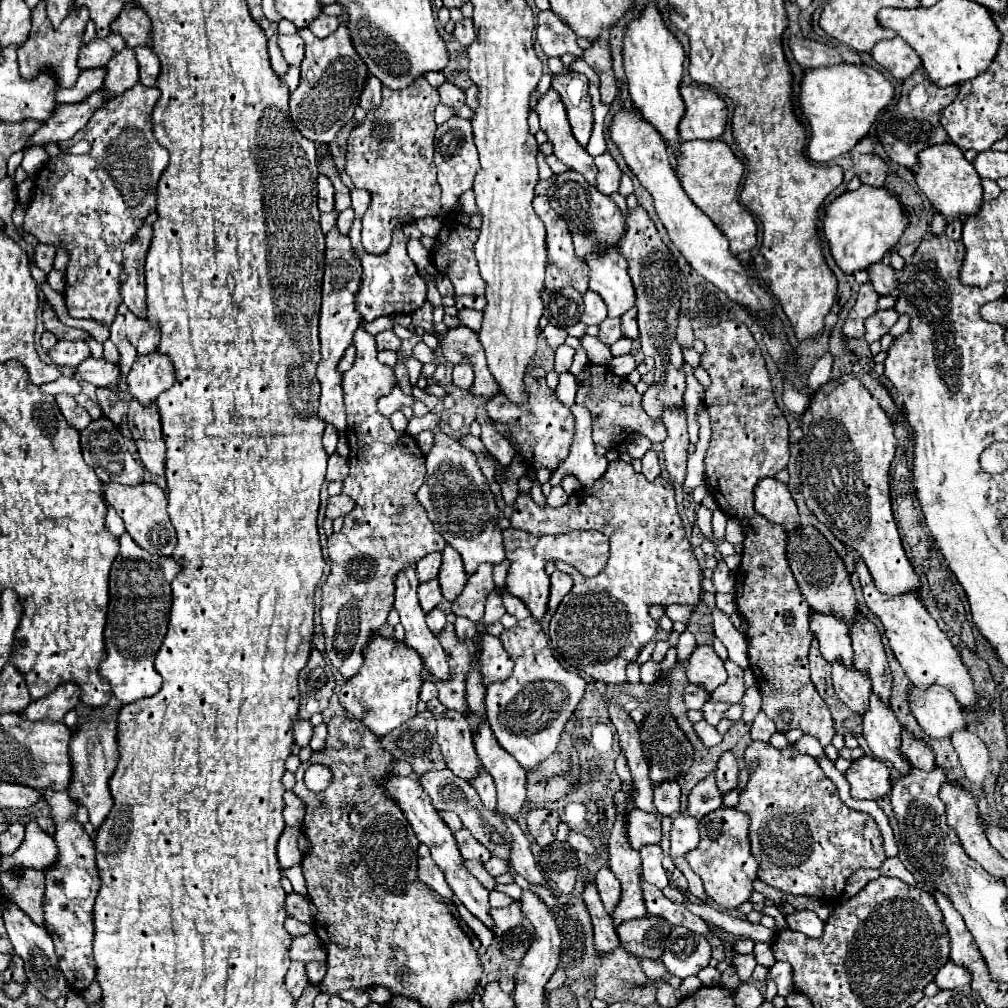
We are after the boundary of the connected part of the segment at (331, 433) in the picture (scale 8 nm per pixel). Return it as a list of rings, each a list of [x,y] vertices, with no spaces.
[[[326,426],[324,430],[324,448],[328,450],[328,454],[332,454],[336,450],[336,444],[338,444],[338,436],[336,436],[336,430],[332,430],[332,426]]]

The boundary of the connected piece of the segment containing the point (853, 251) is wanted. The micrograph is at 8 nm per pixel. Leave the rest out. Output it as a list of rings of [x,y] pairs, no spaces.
[[[862,184],[854,192],[844,192],[826,210],[824,216],[824,236],[830,244],[830,252],[836,264],[846,272],[866,270],[868,266],[880,262],[900,240],[908,226],[908,218],[902,210],[898,198],[886,188],[872,188]]]

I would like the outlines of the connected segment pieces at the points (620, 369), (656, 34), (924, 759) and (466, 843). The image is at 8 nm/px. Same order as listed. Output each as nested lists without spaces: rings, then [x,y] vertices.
[[[624,354],[624,356],[618,356],[618,358],[612,358],[610,362],[610,370],[616,374],[616,376],[622,376],[626,378],[630,372],[636,370],[636,358],[632,354]]]
[[[648,2],[644,14],[632,20],[626,28],[624,70],[628,76],[628,90],[630,90],[634,108],[642,114],[642,118],[648,124],[656,128],[658,134],[662,134],[674,158],[680,158],[678,124],[680,124],[680,118],[684,116],[684,100],[680,98],[680,82],[684,74],[682,64],[684,64],[682,44],[666,28],[658,8],[652,2]]]
[[[908,730],[902,732],[902,748],[904,750],[904,758],[908,758],[908,764],[912,768],[920,768],[920,770],[932,770],[934,768],[934,754],[932,750],[916,740]]]
[[[466,828],[458,830],[458,832],[454,834],[454,838],[456,838],[456,842],[458,842],[458,850],[460,850],[460,854],[462,854],[464,860],[478,860],[478,862],[482,862],[482,864],[490,860],[492,854],[490,854],[480,842],[476,842]]]

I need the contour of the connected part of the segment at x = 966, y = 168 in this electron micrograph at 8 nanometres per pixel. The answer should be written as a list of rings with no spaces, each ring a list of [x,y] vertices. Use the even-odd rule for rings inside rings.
[[[952,142],[928,146],[926,150],[922,150],[918,160],[920,160],[920,168],[916,170],[916,184],[920,186],[920,190],[928,196],[932,206],[942,216],[946,216],[948,220],[954,220],[954,218],[964,220],[980,212],[980,206],[982,206],[982,184],[980,182],[982,180],[976,174],[976,168],[964,158],[958,146],[954,146]]]

